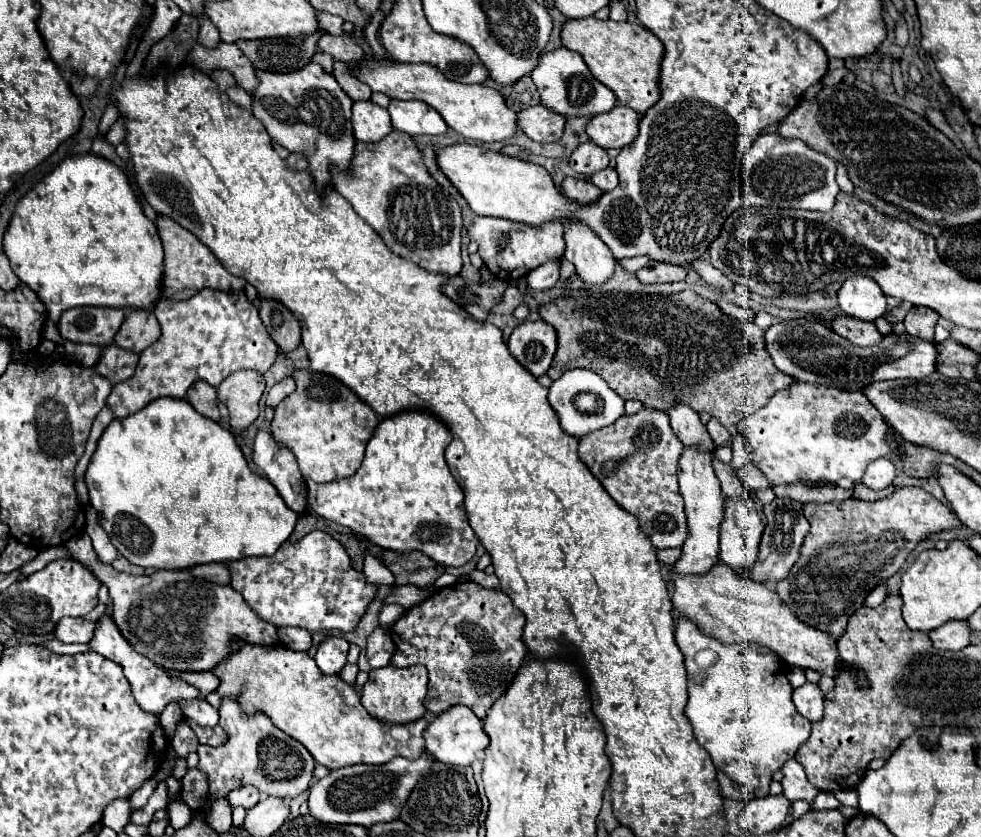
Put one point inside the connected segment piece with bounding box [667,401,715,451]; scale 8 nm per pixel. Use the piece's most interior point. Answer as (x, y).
(685, 422)

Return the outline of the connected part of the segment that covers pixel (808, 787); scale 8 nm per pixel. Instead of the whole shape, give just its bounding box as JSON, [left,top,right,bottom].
[781,759,819,801]

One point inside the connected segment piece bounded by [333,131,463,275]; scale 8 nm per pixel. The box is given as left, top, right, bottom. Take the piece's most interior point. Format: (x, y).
(389, 186)

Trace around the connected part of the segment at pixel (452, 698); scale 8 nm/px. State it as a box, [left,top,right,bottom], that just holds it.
[391,581,529,719]

